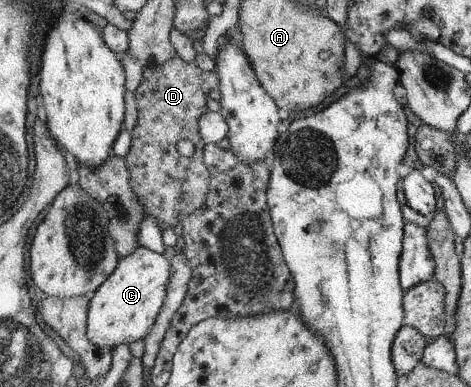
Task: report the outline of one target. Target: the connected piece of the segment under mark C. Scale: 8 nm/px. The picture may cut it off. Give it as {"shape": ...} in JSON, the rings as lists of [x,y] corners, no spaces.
{"shape":[[[145,246],[121,257],[117,271],[92,295],[88,315],[91,341],[98,346],[115,349],[129,343],[134,347],[139,339],[146,339],[168,301],[171,271],[170,259],[165,254]]]}

